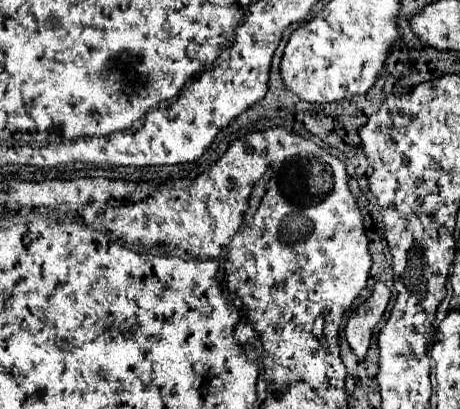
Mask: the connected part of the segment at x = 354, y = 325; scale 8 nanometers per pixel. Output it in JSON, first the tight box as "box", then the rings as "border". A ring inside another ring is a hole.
{"box":[346,283,390,359],"border":[[[376,283],[372,295],[356,309],[350,313],[348,317],[348,325],[346,325],[346,339],[350,343],[350,347],[354,349],[354,353],[358,355],[358,359],[364,359],[366,349],[370,345],[370,337],[372,337],[372,329],[374,325],[382,319],[384,309],[388,305],[390,299],[390,291],[384,283]]]}

